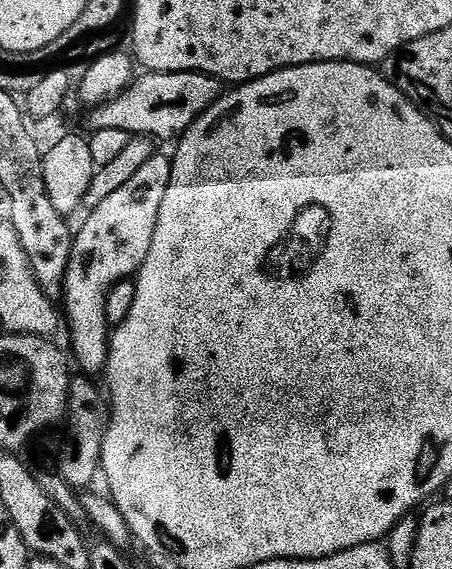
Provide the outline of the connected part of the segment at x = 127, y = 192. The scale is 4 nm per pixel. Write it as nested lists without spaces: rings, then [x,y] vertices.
[[[155,151],[154,154],[152,155],[152,159],[148,159],[148,163],[144,163],[144,167],[140,167],[140,171],[136,171],[136,175],[132,175],[132,179],[128,179],[128,183],[124,183],[124,187],[120,187],[118,191],[112,191],[112,195],[108,195],[108,199],[104,199],[104,203],[100,203],[100,207],[96,207],[95,209],[89,210],[89,212],[85,214],[87,216],[86,222],[84,222],[83,225],[79,227],[79,229],[77,227],[76,232],[73,234],[73,245],[71,247],[71,257],[68,259],[67,273],[66,273],[66,278],[63,281],[62,296],[60,298],[60,301],[61,301],[61,304],[63,303],[66,304],[66,313],[64,309],[64,325],[65,325],[65,328],[66,328],[66,325],[68,328],[70,328],[70,345],[72,348],[74,348],[74,357],[75,357],[75,358],[73,357],[73,360],[76,362],[76,365],[77,365],[76,360],[78,360],[78,365],[80,368],[82,368],[79,370],[81,370],[83,374],[86,374],[86,375],[101,374],[103,370],[105,370],[107,361],[110,360],[110,338],[112,336],[112,329],[111,329],[111,326],[106,324],[106,304],[108,303],[108,295],[112,291],[112,287],[116,287],[116,283],[120,283],[121,281],[133,278],[135,274],[137,274],[138,268],[142,266],[142,264],[144,263],[144,259],[148,255],[148,247],[152,247],[152,235],[156,235],[156,219],[160,215],[160,203],[164,203],[164,191],[168,189],[168,183],[170,182],[170,163],[171,163],[171,158],[167,156],[167,154],[165,157],[165,155],[162,154],[162,151]]]

